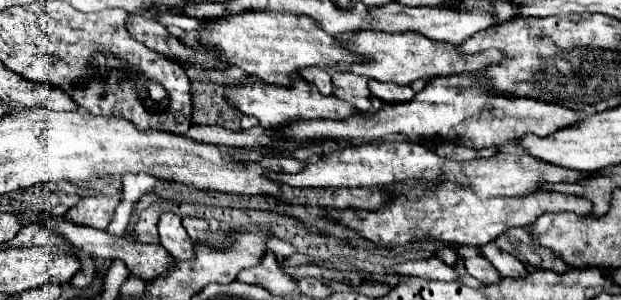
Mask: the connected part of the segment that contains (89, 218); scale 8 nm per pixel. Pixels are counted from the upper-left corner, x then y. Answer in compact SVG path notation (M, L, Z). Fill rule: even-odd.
M120 193L88 195L88 197L80 199L80 203L74 205L66 213L66 219L74 219L74 223L86 223L90 227L106 229L108 223L112 221L112 215L114 215L114 209L118 203L120 203Z

